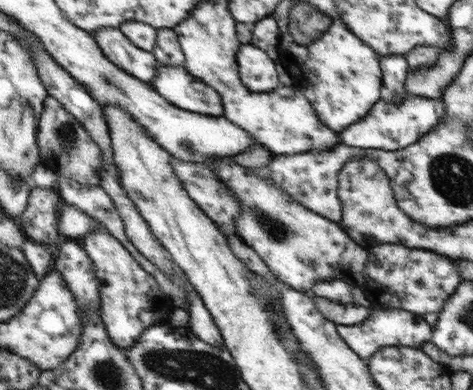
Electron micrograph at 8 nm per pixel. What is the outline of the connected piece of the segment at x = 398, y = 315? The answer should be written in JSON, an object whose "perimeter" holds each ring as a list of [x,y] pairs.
{"perimeter":[[[372,308],[370,315],[362,323],[356,325],[338,325],[339,334],[355,350],[355,352],[365,359],[376,353],[378,348],[394,345],[404,345],[404,347],[420,348],[423,343],[431,341],[433,326],[424,320],[423,315],[414,315],[404,309],[379,309]]]}

